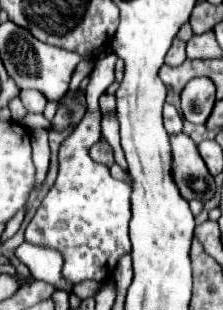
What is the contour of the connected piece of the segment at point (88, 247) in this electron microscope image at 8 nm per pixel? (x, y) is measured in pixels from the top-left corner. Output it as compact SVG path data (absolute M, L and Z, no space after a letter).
M115 52L95 60L91 80L87 86L87 112L81 122L73 128L65 144L59 148L59 174L55 184L49 188L33 220L25 230L25 240L31 244L55 248L63 254L63 276L79 284L83 280L105 280L115 270L117 260L131 252L129 242L129 220L131 220L131 186L115 180L109 168L97 164L89 156L89 148L101 136L101 108L99 96L115 80Z

